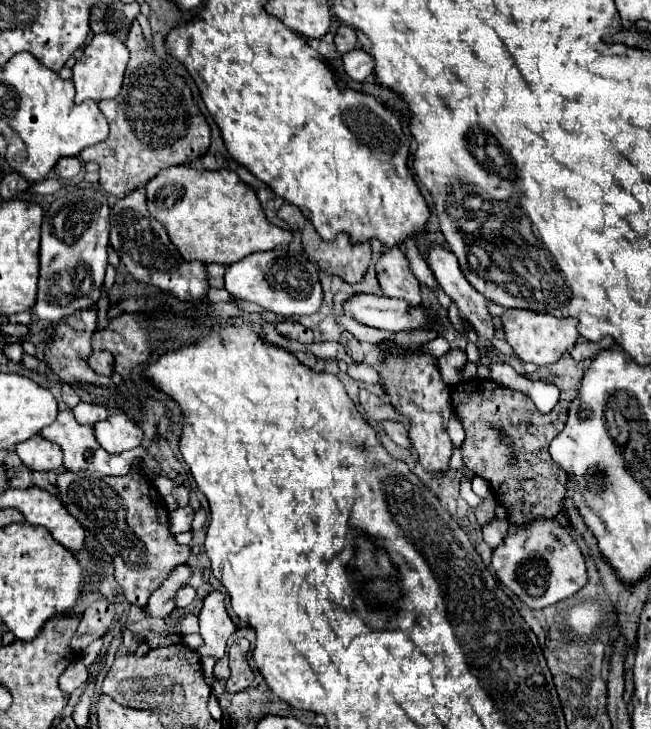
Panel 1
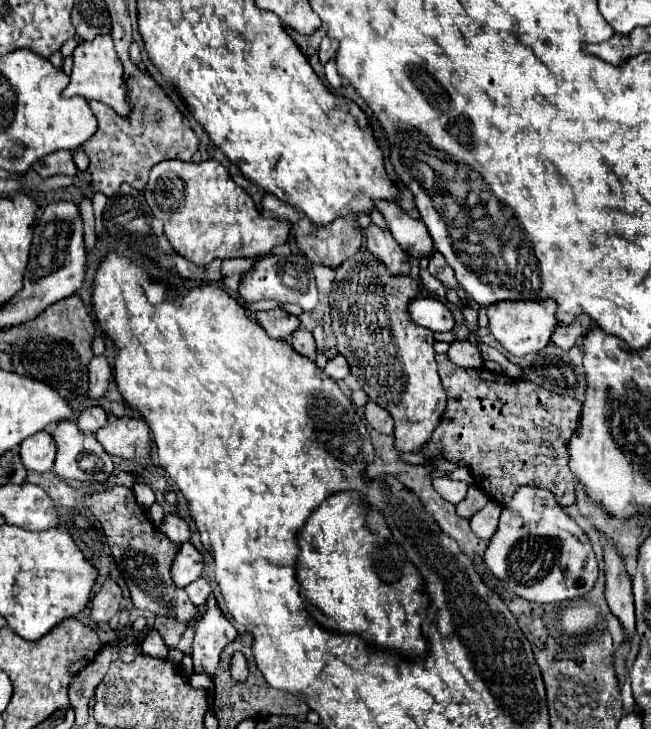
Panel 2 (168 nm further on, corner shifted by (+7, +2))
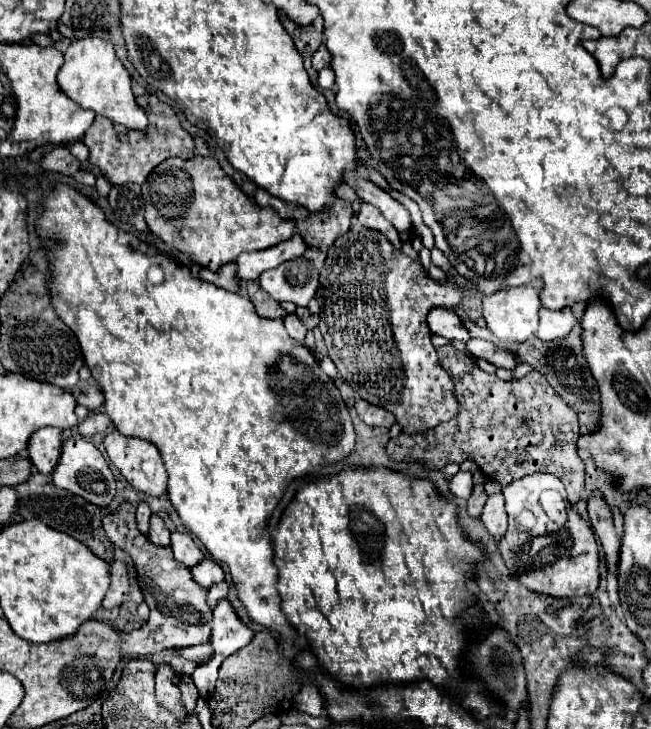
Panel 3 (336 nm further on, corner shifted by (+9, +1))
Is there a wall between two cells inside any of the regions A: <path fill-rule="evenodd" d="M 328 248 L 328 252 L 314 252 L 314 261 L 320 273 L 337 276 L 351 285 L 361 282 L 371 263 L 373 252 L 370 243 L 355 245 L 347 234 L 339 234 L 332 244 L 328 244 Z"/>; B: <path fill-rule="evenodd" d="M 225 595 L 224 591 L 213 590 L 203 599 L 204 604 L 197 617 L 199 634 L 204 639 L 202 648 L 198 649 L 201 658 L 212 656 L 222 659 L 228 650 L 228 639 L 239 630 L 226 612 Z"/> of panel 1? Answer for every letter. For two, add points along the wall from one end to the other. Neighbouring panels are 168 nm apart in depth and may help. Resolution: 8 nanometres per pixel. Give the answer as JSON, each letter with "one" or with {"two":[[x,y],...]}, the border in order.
{"A":"one","B":"one"}

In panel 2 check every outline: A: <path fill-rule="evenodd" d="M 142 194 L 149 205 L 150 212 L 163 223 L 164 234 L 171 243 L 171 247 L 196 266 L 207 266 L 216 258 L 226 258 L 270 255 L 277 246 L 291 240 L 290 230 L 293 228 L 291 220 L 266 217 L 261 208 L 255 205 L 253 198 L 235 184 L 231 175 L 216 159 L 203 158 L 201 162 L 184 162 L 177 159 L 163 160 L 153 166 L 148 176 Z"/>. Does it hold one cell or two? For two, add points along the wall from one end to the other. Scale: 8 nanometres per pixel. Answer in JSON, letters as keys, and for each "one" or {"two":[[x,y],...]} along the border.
{"A":"one"}

